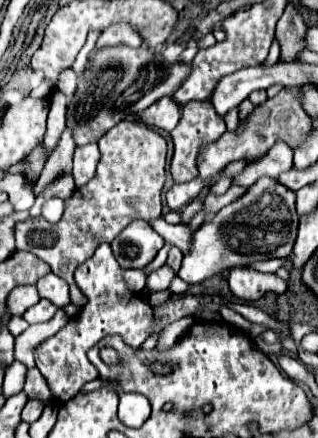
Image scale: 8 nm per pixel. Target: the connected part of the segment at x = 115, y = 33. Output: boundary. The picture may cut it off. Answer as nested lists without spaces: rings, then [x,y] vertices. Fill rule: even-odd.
[[[118,23],[108,27],[106,33],[102,33],[96,41],[96,51],[102,47],[114,47],[114,45],[126,45],[132,49],[138,49],[142,45],[140,35],[126,23]]]

